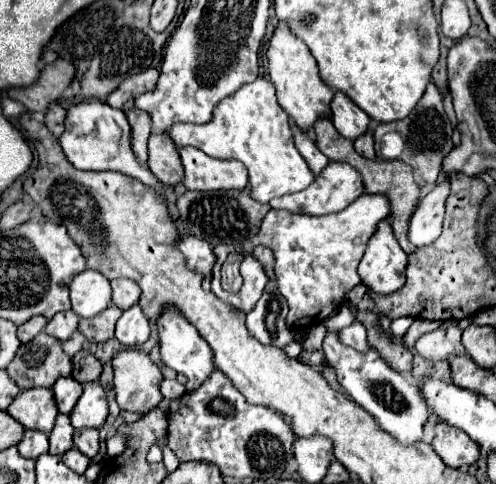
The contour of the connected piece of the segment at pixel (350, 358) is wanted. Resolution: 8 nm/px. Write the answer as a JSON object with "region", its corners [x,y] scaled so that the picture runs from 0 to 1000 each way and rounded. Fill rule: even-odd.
{"region":[[[661,682],[653,698],[653,731],[657,748],[677,764],[681,789],[690,802],[710,818],[718,835],[738,843],[762,872],[762,880],[794,901],[806,917],[839,917],[851,909],[851,888],[863,868],[863,843],[855,826],[847,826],[847,806],[823,789],[819,777],[790,764],[766,731],[750,727],[718,727],[714,719],[702,719],[685,698],[677,682]]]}

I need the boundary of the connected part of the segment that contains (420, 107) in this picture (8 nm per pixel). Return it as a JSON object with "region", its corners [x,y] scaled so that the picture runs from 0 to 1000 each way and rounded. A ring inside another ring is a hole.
{"region":[[[867,169],[859,178],[855,198],[847,202],[847,211],[839,215],[839,223],[815,244],[798,252],[798,269],[815,281],[819,289],[819,306],[815,318],[806,322],[810,335],[827,339],[835,360],[859,376],[859,380],[875,380],[883,372],[887,347],[891,347],[891,331],[895,322],[911,310],[911,256],[903,248],[903,240],[895,236],[891,223],[891,194],[883,186],[883,178],[875,169]]]}

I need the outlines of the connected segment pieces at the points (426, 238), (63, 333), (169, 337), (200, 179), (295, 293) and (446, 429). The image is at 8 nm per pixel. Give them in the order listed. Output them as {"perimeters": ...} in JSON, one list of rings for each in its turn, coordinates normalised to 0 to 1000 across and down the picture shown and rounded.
{"perimeters":[[[[899,372],[891,380],[879,380],[875,393],[859,401],[843,421],[839,438],[827,450],[827,471],[823,471],[823,496],[835,508],[863,508],[887,488],[895,455],[895,417],[903,409],[903,397],[907,380]]],[[[129,640],[129,645],[117,645],[105,661],[97,661],[89,686],[117,698],[121,707],[137,702],[145,694],[145,686],[157,678],[157,653],[145,645],[145,640]]],[[[335,636],[323,649],[323,657],[315,661],[315,674],[319,674],[319,690],[323,690],[323,731],[327,731],[331,752],[379,781],[379,789],[375,789],[379,810],[403,802],[403,793],[411,793],[419,785],[419,777],[435,764],[423,715],[403,698],[395,678],[387,678],[387,669],[379,669],[371,661],[371,653],[363,653],[363,645],[355,645],[355,636]]],[[[363,306],[371,343],[371,384],[385,395],[488,393],[500,380],[492,339],[476,331],[440,331],[399,306]]],[[[730,401],[718,417],[710,417],[702,430],[677,442],[657,446],[625,446],[625,442],[593,442],[581,434],[544,434],[536,450],[528,455],[524,479],[504,492],[488,508],[492,537],[484,545],[488,566],[488,595],[480,603],[456,603],[444,591],[444,554],[464,521],[472,521],[460,504],[431,508],[435,545],[431,545],[431,579],[427,579],[427,603],[468,628],[472,636],[484,636],[488,645],[504,645],[516,628],[516,620],[528,612],[532,599],[532,558],[524,541],[516,541],[504,529],[504,517],[520,504],[532,504],[548,512],[556,541],[560,541],[560,599],[577,616],[585,645],[577,657],[577,669],[585,678],[617,678],[641,665],[653,665],[698,616],[698,607],[726,587],[726,570],[718,562],[722,541],[730,537],[734,512],[746,496],[746,488],[758,479],[762,459],[778,455],[786,442],[786,417],[770,401]]],[[[903,876],[879,880],[871,926],[891,946],[891,955],[911,967],[948,963],[968,946],[968,921],[952,905],[944,905],[940,893],[927,893],[923,884],[911,884]]]]}

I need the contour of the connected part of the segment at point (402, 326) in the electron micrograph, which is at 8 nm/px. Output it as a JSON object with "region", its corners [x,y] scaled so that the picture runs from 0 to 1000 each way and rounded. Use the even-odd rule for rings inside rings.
{"region":[[[815,653],[815,657],[798,657],[798,661],[790,661],[790,690],[794,690],[794,702],[806,702],[806,698],[815,694],[815,686],[827,678],[831,661],[835,661],[835,657],[827,657],[827,653]]]}

